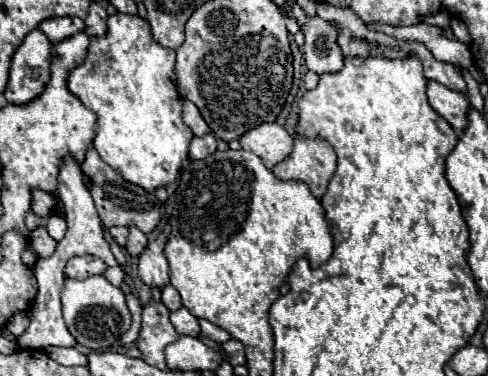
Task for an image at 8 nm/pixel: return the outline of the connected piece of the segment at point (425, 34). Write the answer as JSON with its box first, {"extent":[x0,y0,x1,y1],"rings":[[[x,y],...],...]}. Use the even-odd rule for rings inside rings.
{"extent":[368,24,472,68],"rings":[[[368,24],[372,30],[380,30],[388,36],[394,36],[398,40],[416,40],[422,42],[436,60],[460,64],[464,68],[472,66],[472,54],[466,44],[452,42],[444,36],[444,30],[430,24],[418,24],[418,26],[384,26],[384,24]]]}

